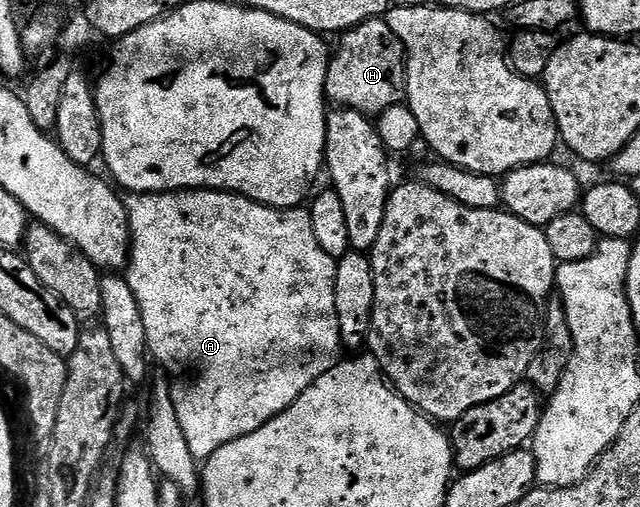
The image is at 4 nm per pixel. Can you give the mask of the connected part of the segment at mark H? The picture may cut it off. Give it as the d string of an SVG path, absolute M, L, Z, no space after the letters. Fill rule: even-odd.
M384 17L372 18L356 26L354 30L344 31L339 41L341 43L338 44L337 50L335 46L332 51L329 71L325 77L325 96L334 107L354 110L366 116L376 116L387 108L402 105L406 101L405 46Z

